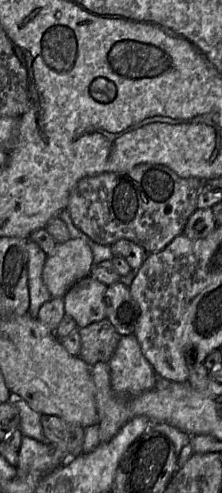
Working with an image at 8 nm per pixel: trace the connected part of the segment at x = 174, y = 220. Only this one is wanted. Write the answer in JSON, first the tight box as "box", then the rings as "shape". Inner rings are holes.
{"box":[66,164,203,253],"shape":[[[140,164],[127,172],[106,172],[82,178],[73,188],[66,207],[73,224],[100,245],[111,245],[120,239],[130,240],[147,253],[163,250],[176,236],[182,234],[185,224],[197,208],[197,198],[203,187],[197,178],[179,177],[170,168],[160,164]]]}

